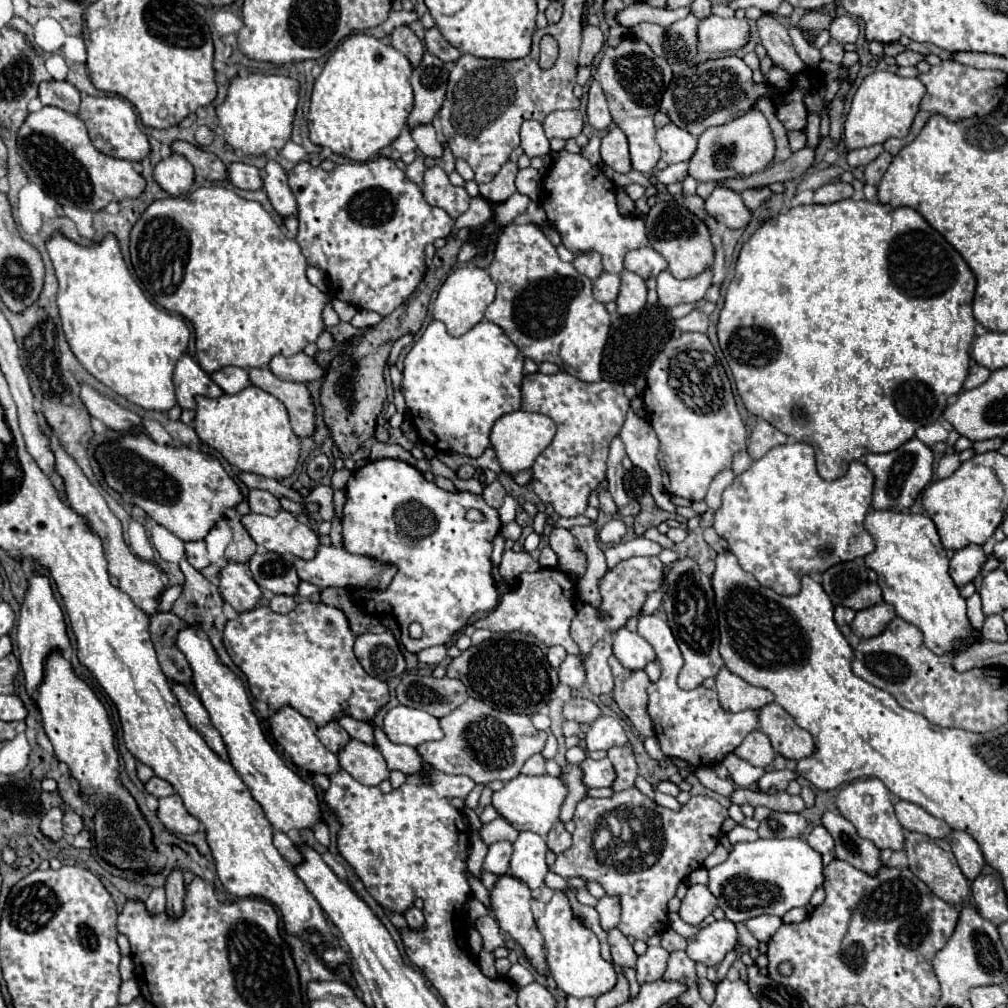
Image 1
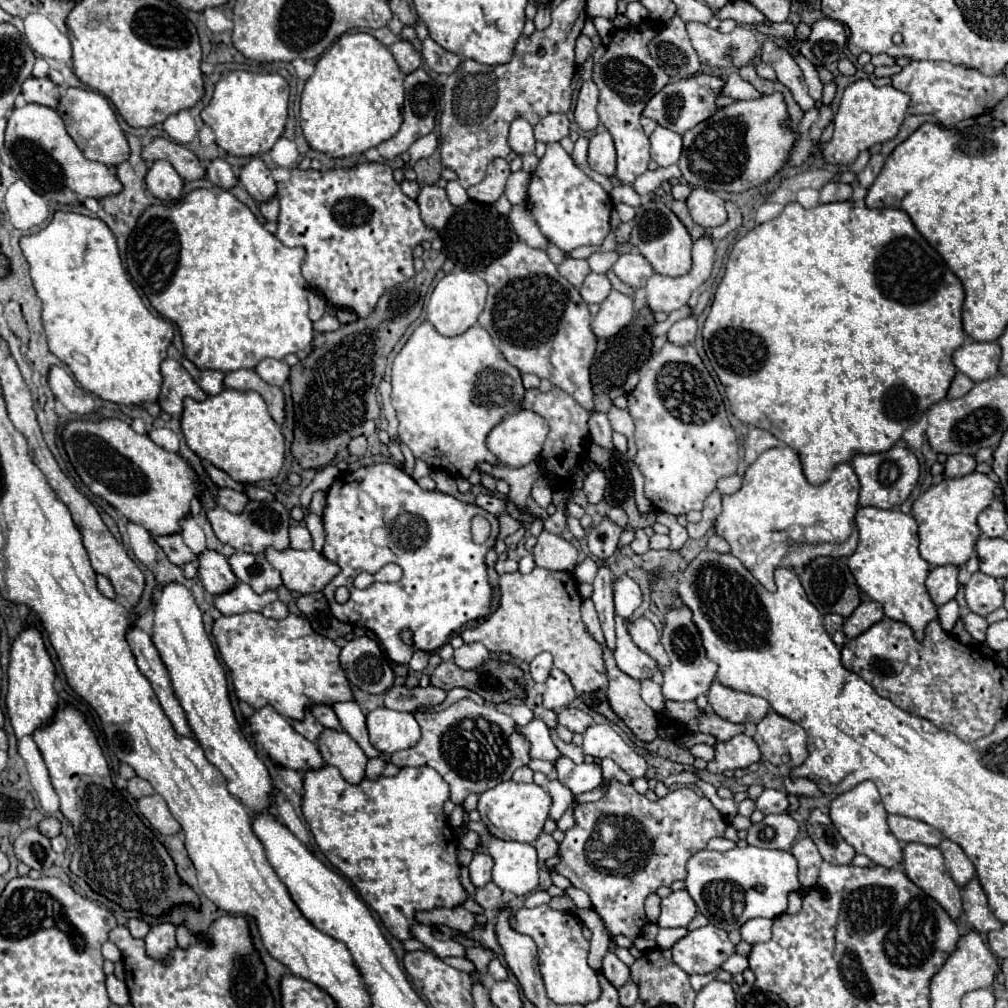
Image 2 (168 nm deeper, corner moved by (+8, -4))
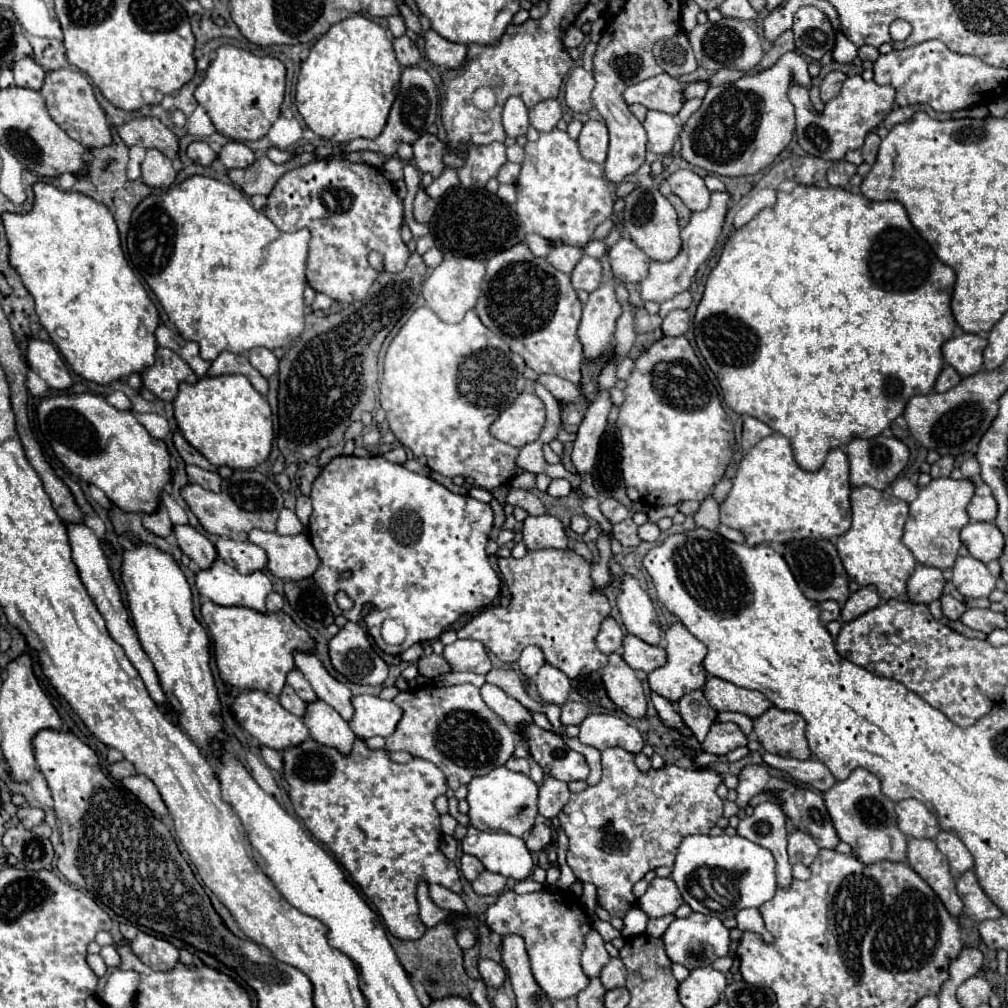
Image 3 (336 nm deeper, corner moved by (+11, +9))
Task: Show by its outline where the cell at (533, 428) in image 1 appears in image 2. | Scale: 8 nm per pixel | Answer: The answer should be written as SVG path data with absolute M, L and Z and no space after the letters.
M519 410L489 432L487 448L501 464L521 468L541 454L547 432L549 426L545 418L533 410Z

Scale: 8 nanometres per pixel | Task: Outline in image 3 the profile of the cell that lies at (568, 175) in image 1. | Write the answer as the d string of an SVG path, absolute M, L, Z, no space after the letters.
M552 129L540 139L526 143L526 159L516 181L516 215L526 233L538 233L548 241L562 239L566 245L584 247L598 223L612 215L612 199L602 165L584 159L578 143L566 131Z

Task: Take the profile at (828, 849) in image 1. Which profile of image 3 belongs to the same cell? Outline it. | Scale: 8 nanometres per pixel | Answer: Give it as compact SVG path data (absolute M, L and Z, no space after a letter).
M800 829L790 833L790 837L788 837L788 857L790 857L792 865L794 863L810 865L816 859L818 851L820 851L820 847L816 845L816 841L812 839L810 833L800 831Z

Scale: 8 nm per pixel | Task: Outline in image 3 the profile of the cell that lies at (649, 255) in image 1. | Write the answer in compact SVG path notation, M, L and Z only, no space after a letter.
M620 239L610 249L612 273L622 283L642 283L648 275L650 257L638 249L632 239Z

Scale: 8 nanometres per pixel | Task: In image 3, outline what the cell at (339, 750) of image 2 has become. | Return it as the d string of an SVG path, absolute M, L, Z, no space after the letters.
M322 701L310 703L304 715L304 723L314 741L326 747L334 747L342 755L348 755L352 751L356 735L350 729L350 725L330 705Z

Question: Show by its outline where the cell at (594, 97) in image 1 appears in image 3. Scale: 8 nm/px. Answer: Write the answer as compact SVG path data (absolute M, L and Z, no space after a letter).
M576 67L566 81L566 105L574 113L588 113L592 109L590 93L594 89L594 75L584 67Z

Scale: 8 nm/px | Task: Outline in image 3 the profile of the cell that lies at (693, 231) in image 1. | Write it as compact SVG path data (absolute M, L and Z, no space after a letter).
M636 187L628 197L626 197L626 207L624 207L624 227L630 235L630 239L654 261L670 261L674 259L680 249L682 249L682 239L680 239L680 225L678 225L678 215L670 201L658 191L658 187Z

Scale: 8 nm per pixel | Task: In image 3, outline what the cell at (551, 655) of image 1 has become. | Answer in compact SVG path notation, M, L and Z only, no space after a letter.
M534 645L526 647L526 649L522 651L520 659L518 659L518 665L520 665L520 671L522 671L526 677L534 679L536 673L538 673L538 669L544 665L542 649L540 649L540 647L534 647Z

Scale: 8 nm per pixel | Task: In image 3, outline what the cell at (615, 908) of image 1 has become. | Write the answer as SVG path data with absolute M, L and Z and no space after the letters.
M592 927L592 931L586 935L584 951L582 951L582 969L588 977L598 977L600 969L610 961L608 951L604 949L604 939L600 933Z

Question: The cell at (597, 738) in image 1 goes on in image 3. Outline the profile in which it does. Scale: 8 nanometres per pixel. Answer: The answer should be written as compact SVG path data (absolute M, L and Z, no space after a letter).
M588 715L580 723L580 735L582 745L596 747L600 751L608 747L622 747L632 755L638 755L644 747L644 739L638 733L636 727L628 725L624 719L616 715Z

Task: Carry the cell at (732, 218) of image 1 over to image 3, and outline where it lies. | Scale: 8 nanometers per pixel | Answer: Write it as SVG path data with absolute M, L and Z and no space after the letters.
M680 169L668 177L672 193L676 193L690 211L704 211L710 205L710 191L704 179L692 169Z

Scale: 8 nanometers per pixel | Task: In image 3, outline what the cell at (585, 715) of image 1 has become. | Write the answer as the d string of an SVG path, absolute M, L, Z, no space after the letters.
M566 701L560 709L562 709L562 725L580 725L582 719L588 715L588 707L584 703Z

